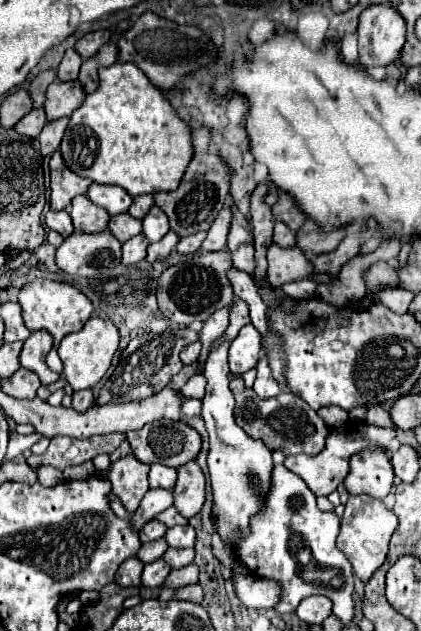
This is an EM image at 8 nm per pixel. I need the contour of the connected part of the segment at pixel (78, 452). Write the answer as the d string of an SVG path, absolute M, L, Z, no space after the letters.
M122 433L94 435L94 437L82 439L82 441L58 435L54 439L50 439L48 451L40 457L32 455L28 459L28 465L34 469L40 465L52 465L52 467L64 471L68 465L80 465L88 459L94 459L100 453L112 453L124 439L126 439L126 435L122 435Z

